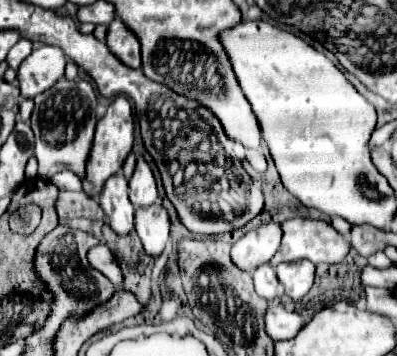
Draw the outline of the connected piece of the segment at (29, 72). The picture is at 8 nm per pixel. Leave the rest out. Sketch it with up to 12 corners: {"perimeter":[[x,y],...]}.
{"perimeter":[[57,46],[33,50],[17,70],[23,98],[65,76]]}

